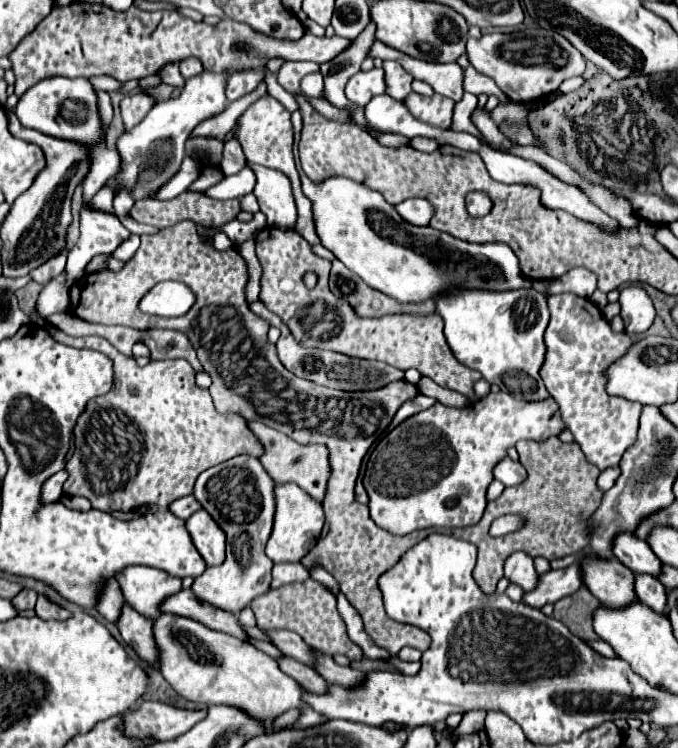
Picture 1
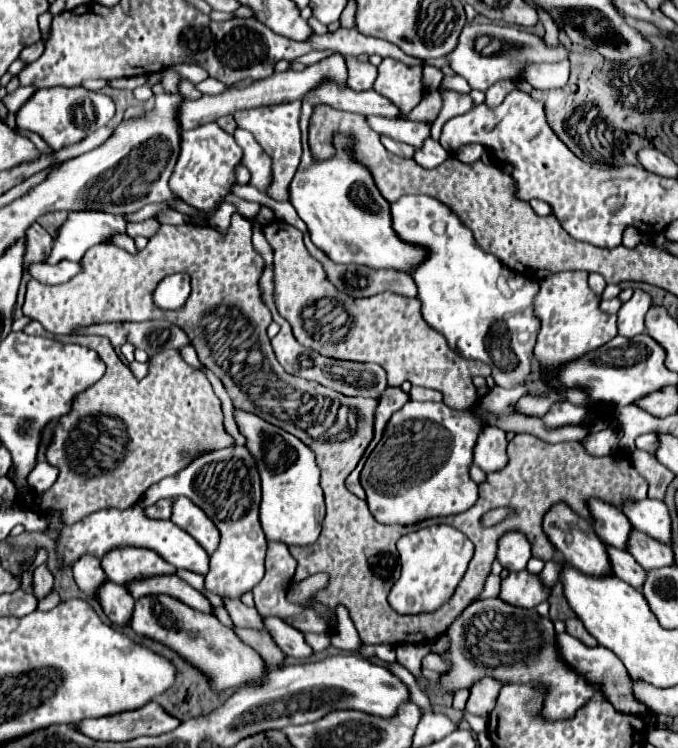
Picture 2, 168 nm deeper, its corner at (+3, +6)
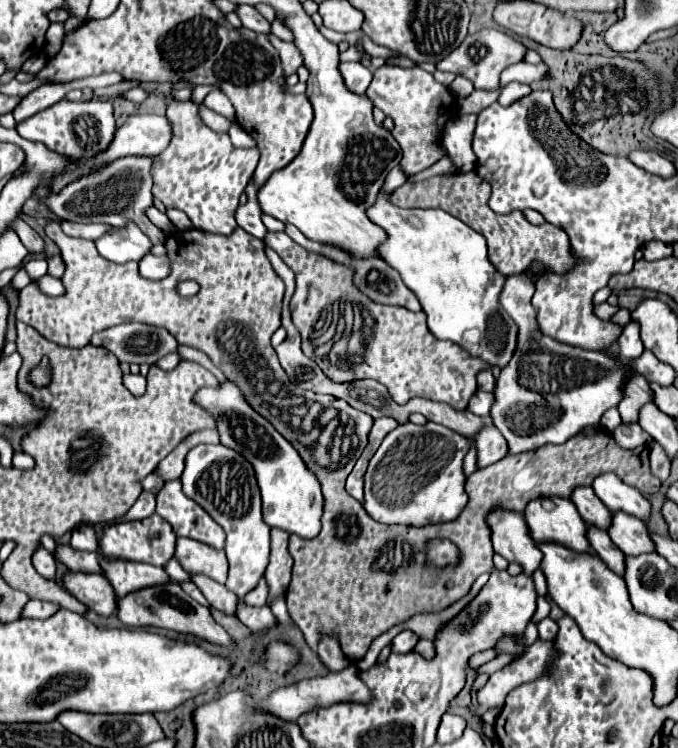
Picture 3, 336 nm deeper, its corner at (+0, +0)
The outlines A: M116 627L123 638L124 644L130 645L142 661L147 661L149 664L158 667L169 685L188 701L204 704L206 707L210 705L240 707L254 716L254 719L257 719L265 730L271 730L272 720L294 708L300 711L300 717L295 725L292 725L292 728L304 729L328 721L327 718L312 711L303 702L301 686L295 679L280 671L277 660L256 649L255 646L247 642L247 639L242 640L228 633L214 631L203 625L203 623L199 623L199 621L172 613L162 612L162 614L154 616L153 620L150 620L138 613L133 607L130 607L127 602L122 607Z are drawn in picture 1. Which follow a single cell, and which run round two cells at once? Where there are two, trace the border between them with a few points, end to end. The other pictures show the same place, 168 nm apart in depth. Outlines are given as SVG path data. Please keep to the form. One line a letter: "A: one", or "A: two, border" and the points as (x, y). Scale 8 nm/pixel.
A: two, border (152, 620), (151, 637), (158, 651), (157, 666)

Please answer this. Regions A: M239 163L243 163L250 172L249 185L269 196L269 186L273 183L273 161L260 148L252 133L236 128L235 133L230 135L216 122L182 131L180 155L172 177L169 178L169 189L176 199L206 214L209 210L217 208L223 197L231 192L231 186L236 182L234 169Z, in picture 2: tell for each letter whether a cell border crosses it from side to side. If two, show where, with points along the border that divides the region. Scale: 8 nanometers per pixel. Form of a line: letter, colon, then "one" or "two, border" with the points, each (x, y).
A: two, border (233, 135), (235, 142), (241, 148), (241, 162)

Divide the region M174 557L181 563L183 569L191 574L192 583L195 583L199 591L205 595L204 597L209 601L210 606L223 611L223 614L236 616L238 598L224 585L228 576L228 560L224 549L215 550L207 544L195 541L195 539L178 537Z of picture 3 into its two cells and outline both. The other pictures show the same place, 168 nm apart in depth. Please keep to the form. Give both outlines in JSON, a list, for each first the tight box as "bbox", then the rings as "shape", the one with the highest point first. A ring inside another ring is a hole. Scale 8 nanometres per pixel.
[{"bbox":[174,537,228,583],"shape":[[[178,537],[174,557],[189,574],[200,573],[214,579],[217,583],[226,583],[228,560],[224,549],[215,550],[195,539]]]},{"bbox":[190,573,238,616],"shape":[[[190,573],[192,583],[197,585],[197,588],[205,599],[209,601],[209,605],[223,611],[223,614],[236,616],[238,610],[238,598],[232,591],[229,591],[224,584],[220,584],[200,573]]]}]

